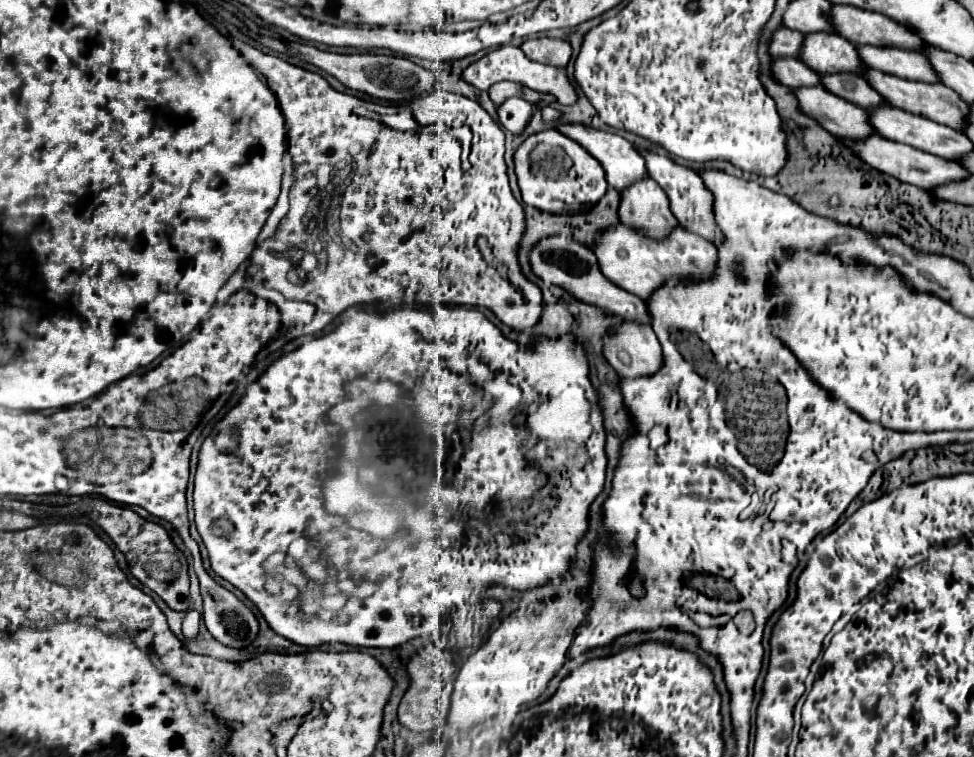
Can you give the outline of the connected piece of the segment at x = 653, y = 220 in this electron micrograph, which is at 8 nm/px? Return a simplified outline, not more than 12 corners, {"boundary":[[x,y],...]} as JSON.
{"boundary":[[652,178],[622,192],[620,222],[644,238],[676,230]]}

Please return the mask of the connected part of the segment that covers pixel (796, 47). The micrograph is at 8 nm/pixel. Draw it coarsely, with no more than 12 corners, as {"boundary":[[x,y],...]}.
{"boundary":[[790,28],[774,34],[774,58],[800,58],[804,34]]}

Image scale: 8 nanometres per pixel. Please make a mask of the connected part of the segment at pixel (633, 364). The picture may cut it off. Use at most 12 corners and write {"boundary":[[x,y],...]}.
{"boundary":[[622,322],[604,356],[626,378],[664,364],[652,326]]}

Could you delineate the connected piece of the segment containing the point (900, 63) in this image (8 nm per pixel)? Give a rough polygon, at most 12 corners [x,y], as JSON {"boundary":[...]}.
{"boundary":[[858,46],[860,58],[874,70],[940,82],[928,58],[910,50]]}

